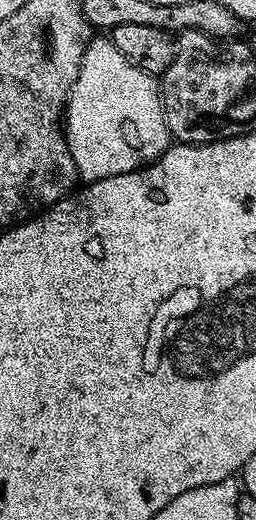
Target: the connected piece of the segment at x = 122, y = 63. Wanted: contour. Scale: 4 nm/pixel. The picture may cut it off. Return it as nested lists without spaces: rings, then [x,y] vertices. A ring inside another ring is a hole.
[[[109,37],[90,38],[83,53],[83,65],[79,69],[79,77],[65,105],[63,126],[65,140],[77,166],[77,174],[85,181],[139,171],[156,159],[160,159],[161,154],[171,146],[171,136],[161,108],[161,89],[158,80],[143,69],[131,65],[131,61],[127,61],[127,57],[123,57],[119,49],[115,49],[112,38]]]

